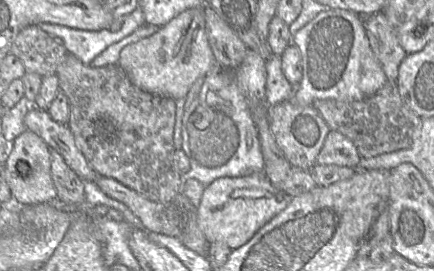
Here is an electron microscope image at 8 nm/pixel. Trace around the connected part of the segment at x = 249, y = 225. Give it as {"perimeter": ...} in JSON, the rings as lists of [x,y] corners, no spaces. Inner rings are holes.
{"perimeter":[[[264,173],[223,177],[206,186],[197,207],[197,220],[207,241],[224,242],[231,250],[246,244],[256,232],[283,211],[293,198],[275,189]]]}

